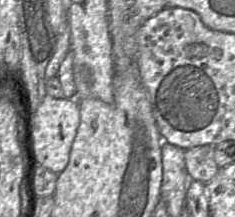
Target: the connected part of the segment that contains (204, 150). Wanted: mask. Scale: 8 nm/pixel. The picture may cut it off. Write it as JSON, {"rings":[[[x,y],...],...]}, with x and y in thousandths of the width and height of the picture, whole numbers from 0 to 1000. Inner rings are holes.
{"rings":[[[855,668],[787,691],[791,783],[813,829],[889,839],[928,793],[915,747],[915,673]]]}

